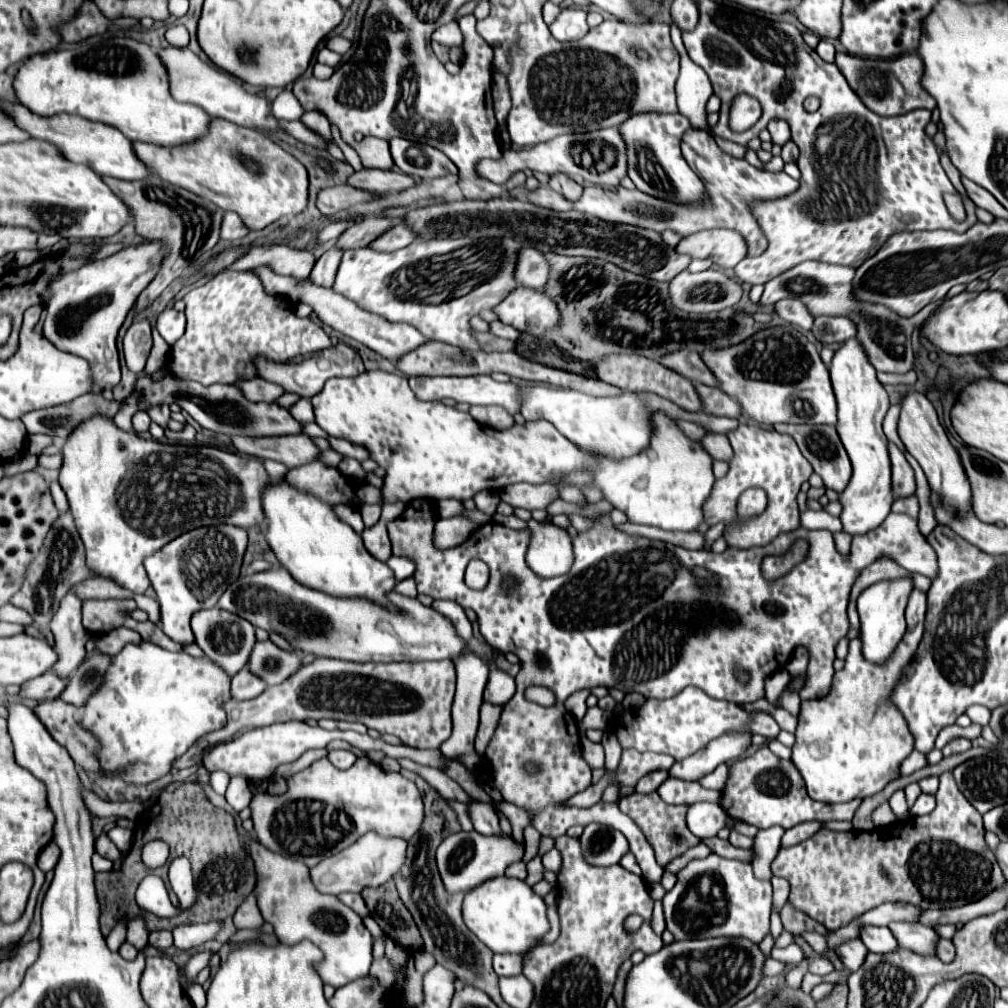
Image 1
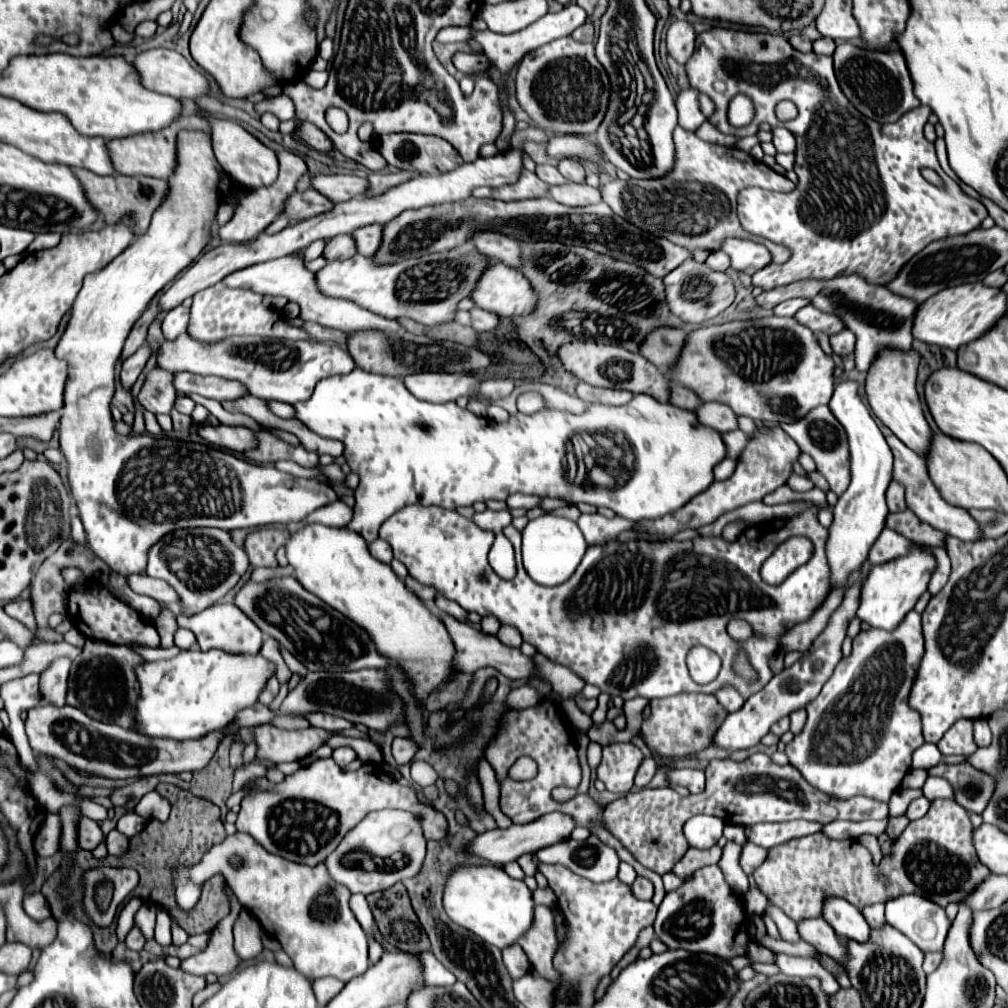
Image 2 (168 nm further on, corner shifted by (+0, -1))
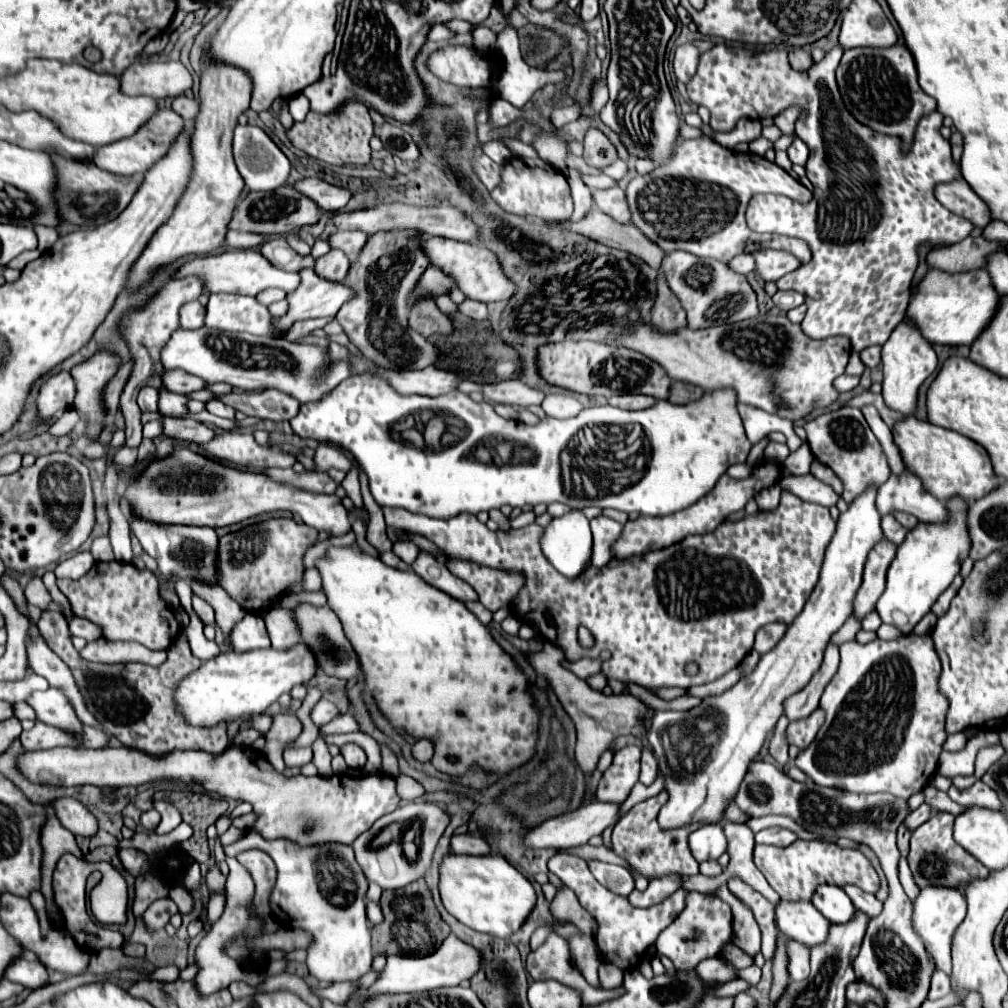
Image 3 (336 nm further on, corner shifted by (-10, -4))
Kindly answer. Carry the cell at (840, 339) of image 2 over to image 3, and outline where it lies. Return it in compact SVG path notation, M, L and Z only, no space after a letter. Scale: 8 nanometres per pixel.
M876 345L876 347L868 347L868 349L864 349L864 351L860 353L864 365L870 367L870 369L878 367L878 365L880 365L880 351L882 351L882 349L880 349L878 345Z

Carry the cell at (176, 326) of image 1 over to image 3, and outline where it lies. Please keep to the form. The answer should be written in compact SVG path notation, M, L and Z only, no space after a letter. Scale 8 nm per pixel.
M190 301L180 309L180 327L182 329L198 329L204 325L206 307L200 301Z

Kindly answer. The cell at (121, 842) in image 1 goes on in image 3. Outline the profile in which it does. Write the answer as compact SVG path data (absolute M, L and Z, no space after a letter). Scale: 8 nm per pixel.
M150 809L146 813L142 813L142 819L140 819L140 825L146 829L146 831L154 831L160 823L160 813L156 809Z

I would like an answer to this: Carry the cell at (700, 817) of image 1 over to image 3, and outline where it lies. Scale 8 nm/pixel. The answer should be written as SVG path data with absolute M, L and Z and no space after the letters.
M702 825L688 837L690 851L698 863L718 859L726 851L726 837L720 825Z

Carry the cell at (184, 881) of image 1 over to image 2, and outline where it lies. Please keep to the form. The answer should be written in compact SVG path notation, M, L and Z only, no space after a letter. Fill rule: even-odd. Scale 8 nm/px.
M236 832L206 852L202 862L194 866L178 864L172 870L178 908L184 912L192 910L200 900L202 884L218 872L226 876L226 882L240 904L250 910L262 928L280 942L284 952L292 958L294 968L306 978L316 980L332 976L336 980L350 982L368 970L368 936L348 906L350 892L328 878L324 864L310 868L288 862L264 850L250 834ZM232 856L240 858L238 866L230 862Z

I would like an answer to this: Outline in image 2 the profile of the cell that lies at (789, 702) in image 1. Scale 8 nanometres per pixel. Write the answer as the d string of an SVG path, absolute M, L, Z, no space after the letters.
M804 708L792 712L790 714L790 730L792 730L792 734L798 734L804 728L804 722L806 722L806 710Z

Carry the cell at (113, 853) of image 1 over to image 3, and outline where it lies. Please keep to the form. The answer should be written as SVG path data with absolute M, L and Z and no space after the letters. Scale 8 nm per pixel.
M58 797L50 801L58 821L74 835L92 837L98 831L96 817L74 797Z

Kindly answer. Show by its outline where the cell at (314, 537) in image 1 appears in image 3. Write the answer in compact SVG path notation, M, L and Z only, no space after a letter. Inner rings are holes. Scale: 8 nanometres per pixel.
M356 545L350 547L330 547L330 553L322 559L316 561L316 567L320 569L322 575L322 587L326 591L328 597L328 605L334 609L334 613L338 613L342 627L346 629L346 637L350 637L354 651L358 653L358 661L362 661L362 677L366 687L370 689L370 693L376 699L376 705L380 709L380 713L386 717L386 721L394 727L394 729L402 729L406 735L416 737L416 739L428 739L434 745L434 757L432 757L432 765L450 777L462 777L472 765L480 765L484 771L488 773L496 773L498 777L508 775L512 769L522 767L524 763L532 761L536 755L536 743L538 743L538 725L540 725L540 711L534 707L534 697L532 693L528 693L528 677L522 673L522 669L516 665L516 661L494 641L494 637L490 635L490 631L478 621L478 617L468 611L468 607L450 597L448 593L428 585L422 577L418 577L414 571L400 571L400 569L392 569L386 567L378 557L366 555L362 553ZM448 755L456 755L458 763L450 763L446 757Z

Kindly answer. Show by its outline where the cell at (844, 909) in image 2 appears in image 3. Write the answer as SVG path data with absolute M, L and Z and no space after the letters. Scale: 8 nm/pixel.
M820 885L814 891L810 903L830 921L830 923L848 923L854 915L854 905L844 893L844 889L834 885Z

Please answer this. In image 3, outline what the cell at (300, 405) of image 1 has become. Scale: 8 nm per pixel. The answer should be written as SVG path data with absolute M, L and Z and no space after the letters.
M264 389L260 393L230 391L226 395L218 395L216 399L250 417L262 417L270 421L288 421L296 417L300 409L300 403L294 401L294 397L276 389Z

